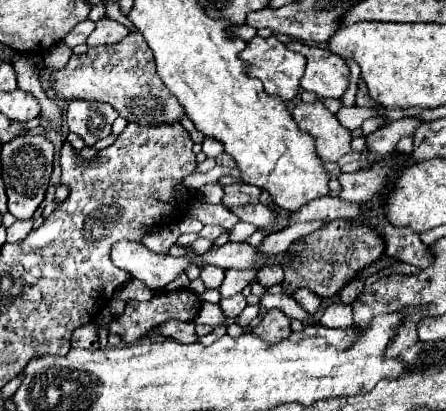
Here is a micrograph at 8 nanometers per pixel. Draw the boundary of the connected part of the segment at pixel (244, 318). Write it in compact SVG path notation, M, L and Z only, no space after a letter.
M260 304L247 305L243 312L238 316L237 323L242 327L248 326L250 322L258 316L259 310Z

